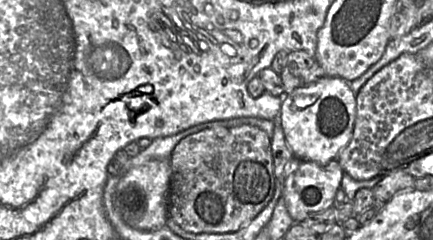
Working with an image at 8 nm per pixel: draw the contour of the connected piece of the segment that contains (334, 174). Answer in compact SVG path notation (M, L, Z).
M294 156L286 166L281 195L284 197L286 208L292 219L296 223L302 222L309 214L334 206L335 195L341 186L343 174L344 171L337 159L320 165Z

